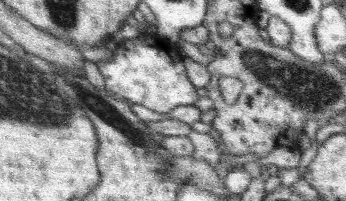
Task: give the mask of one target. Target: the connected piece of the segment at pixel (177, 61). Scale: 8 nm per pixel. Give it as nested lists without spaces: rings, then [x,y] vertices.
[[[146,33],[137,38],[125,40],[114,51],[114,59],[96,63],[104,82],[106,91],[114,97],[128,100],[132,104],[144,107],[158,114],[169,113],[178,105],[192,105],[198,101],[196,86],[186,77],[185,63],[172,45],[166,45],[166,39],[160,35]]]

